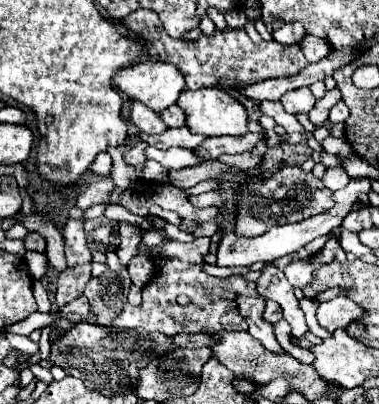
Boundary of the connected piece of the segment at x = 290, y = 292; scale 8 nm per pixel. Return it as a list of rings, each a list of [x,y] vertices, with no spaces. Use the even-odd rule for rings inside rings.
[[[270,263],[262,269],[262,275],[258,279],[258,293],[264,299],[272,299],[282,307],[284,319],[292,327],[292,337],[298,339],[304,333],[308,333],[304,311],[298,305],[298,299],[294,295],[294,287],[290,287],[288,279],[284,277],[284,273],[280,269],[272,267]]]

